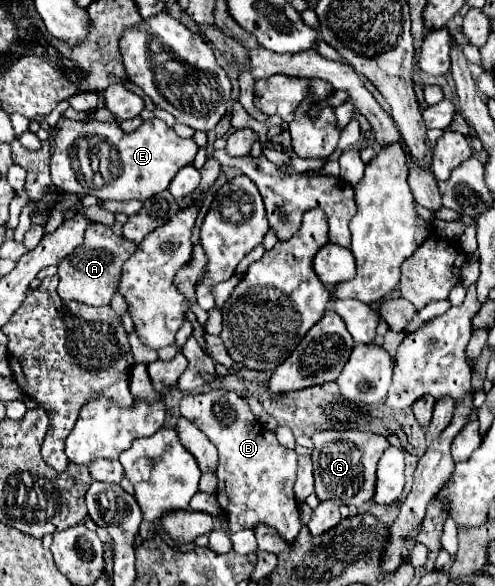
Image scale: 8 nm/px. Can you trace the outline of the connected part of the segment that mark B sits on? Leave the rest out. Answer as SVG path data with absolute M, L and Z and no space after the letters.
M226 389L210 393L186 395L180 401L180 415L202 429L218 449L218 503L226 513L230 533L252 529L256 523L268 523L292 543L302 521L298 501L294 497L296 481L296 453L278 443L274 433L260 429L246 401Z

